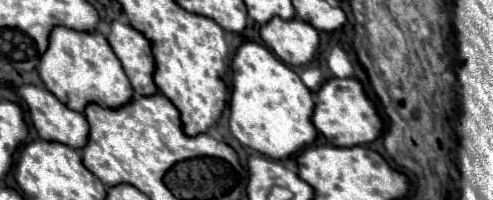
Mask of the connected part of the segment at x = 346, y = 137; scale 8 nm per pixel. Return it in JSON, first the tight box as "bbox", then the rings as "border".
{"bbox":[312,79,382,147],"border":[[[328,79],[316,93],[316,109],[312,115],[312,123],[322,133],[328,143],[336,147],[354,147],[366,145],[374,141],[382,131],[382,121],[366,97],[362,85],[356,79]]]}

